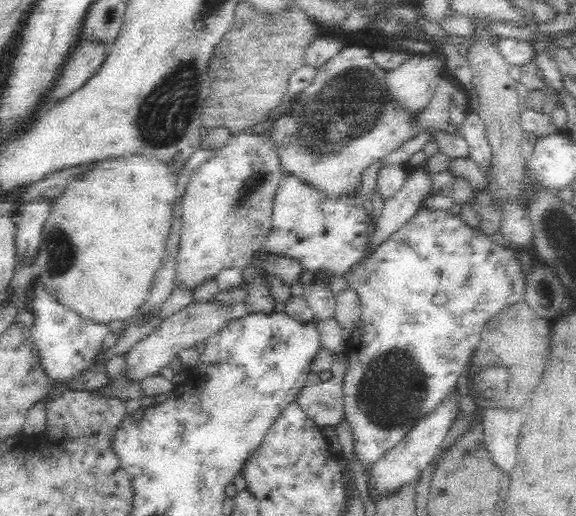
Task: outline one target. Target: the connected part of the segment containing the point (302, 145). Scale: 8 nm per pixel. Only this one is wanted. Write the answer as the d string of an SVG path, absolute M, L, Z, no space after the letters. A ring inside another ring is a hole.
M358 45L344 46L338 50L330 60L317 67L312 84L298 92L282 112L280 120L272 120L270 128L263 133L276 148L282 174L306 183L327 200L342 200L356 195L365 199L361 194L364 170L411 138L413 116L398 111L390 103L384 88L385 70L372 62L371 51L368 46Z

